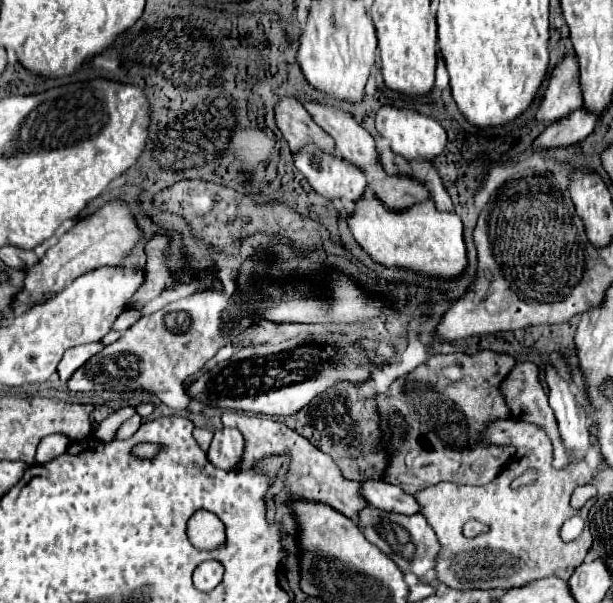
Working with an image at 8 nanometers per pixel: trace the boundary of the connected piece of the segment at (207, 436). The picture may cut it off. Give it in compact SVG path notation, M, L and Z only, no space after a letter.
M195 428L193 430L192 436L196 438L196 442L198 442L198 446L204 450L204 452L208 452L208 449L210 447L211 441L213 439L214 433L201 428Z

